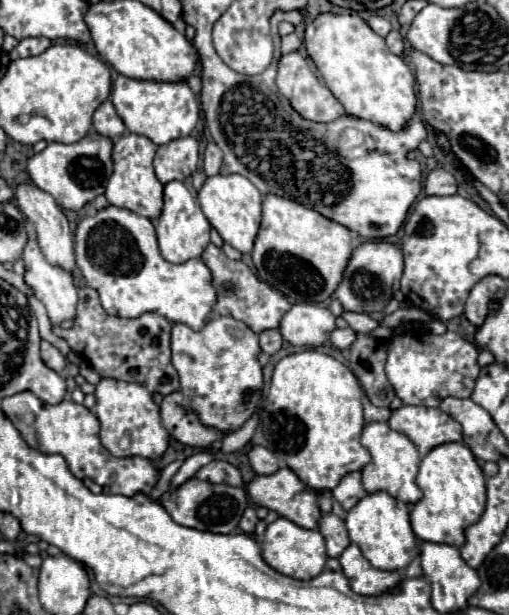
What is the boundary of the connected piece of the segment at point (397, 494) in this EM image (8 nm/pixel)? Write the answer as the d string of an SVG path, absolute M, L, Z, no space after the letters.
M371 422L363 428L361 444L369 450L371 462L361 470L363 472L363 488L367 492L387 492L393 498L399 498L405 504L415 504L423 492L415 484L415 476L419 470L421 456L415 444L405 436L387 426L387 422Z

